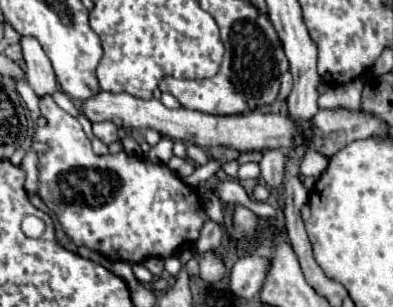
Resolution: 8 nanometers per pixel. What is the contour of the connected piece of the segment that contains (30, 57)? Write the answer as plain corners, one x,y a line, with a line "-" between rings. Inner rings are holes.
22,37
20,45
24,51
26,77
28,77
30,87
38,95
46,95
46,93
50,95
58,87
58,83
56,83
52,63
48,61
44,49
40,49
40,43
36,41
36,37

